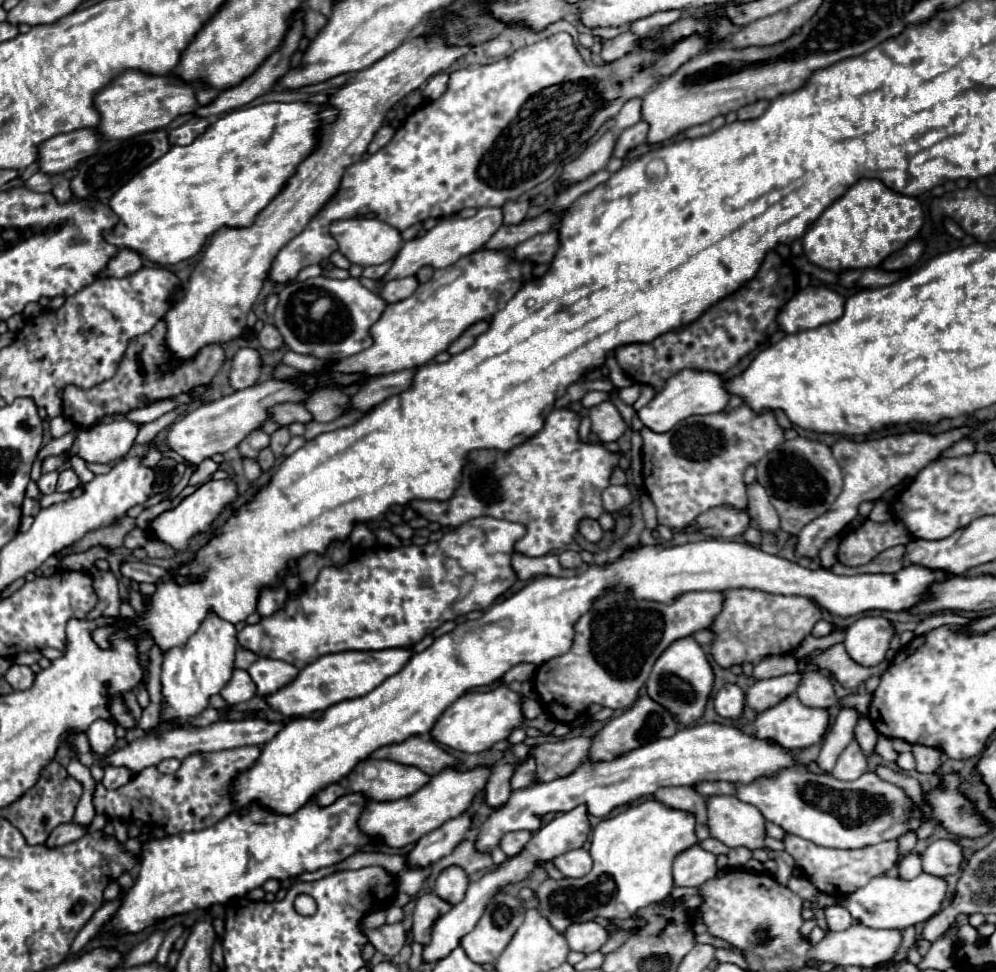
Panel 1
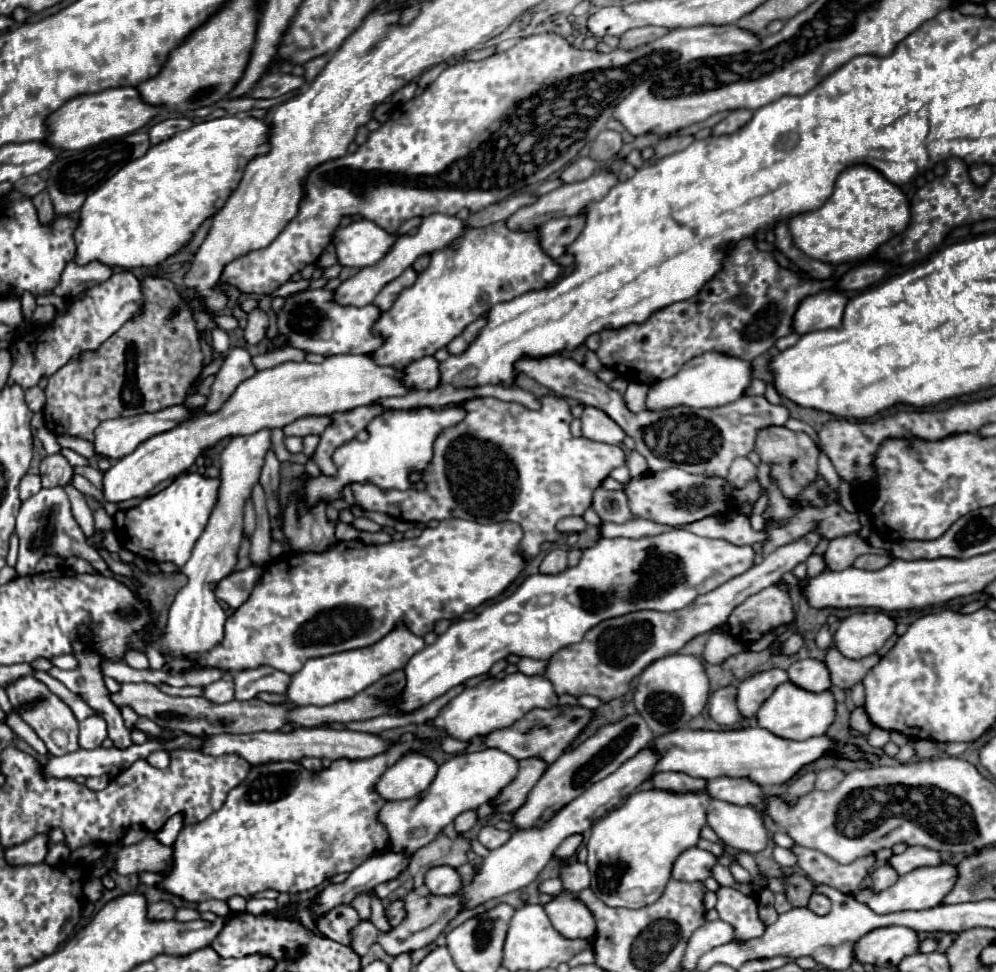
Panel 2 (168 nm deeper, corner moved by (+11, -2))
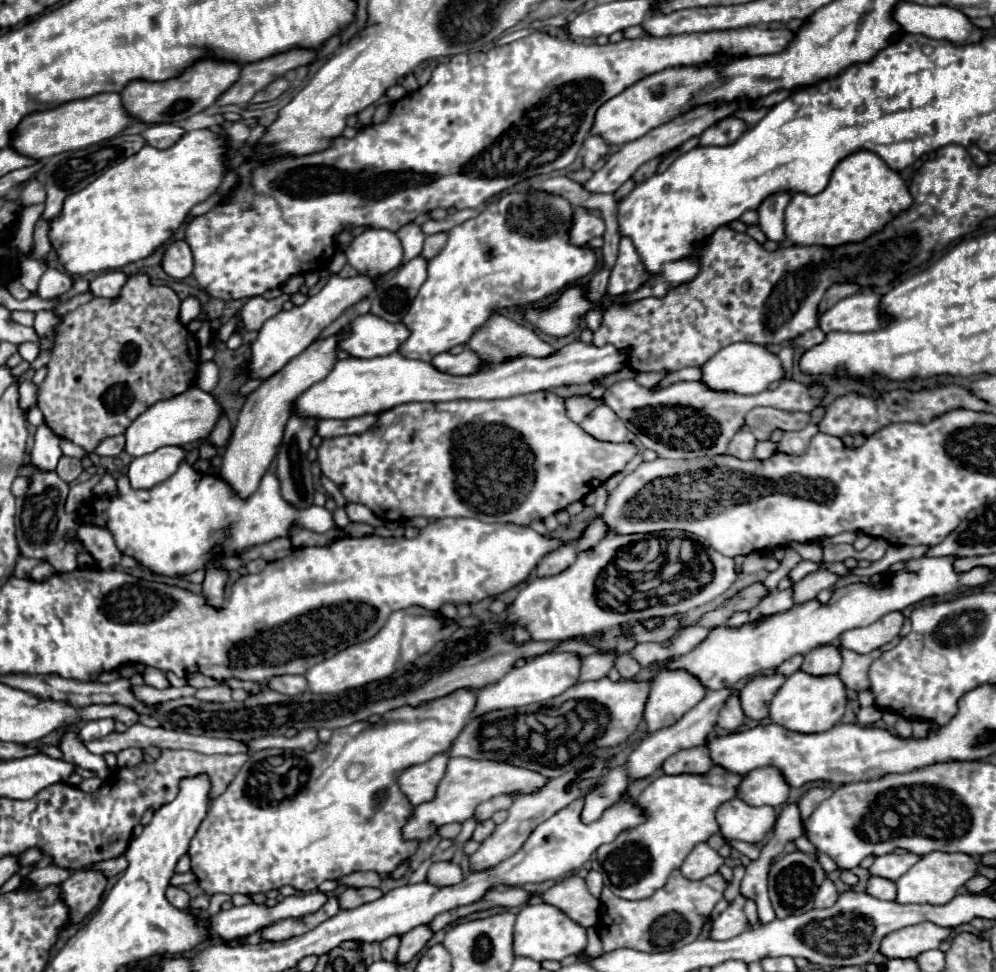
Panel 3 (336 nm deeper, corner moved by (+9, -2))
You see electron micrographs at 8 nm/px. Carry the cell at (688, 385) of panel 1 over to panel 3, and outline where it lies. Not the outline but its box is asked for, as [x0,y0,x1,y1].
[700,342,784,394]

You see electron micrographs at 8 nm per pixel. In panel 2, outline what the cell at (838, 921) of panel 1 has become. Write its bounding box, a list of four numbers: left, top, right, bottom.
[808,894,830,916]

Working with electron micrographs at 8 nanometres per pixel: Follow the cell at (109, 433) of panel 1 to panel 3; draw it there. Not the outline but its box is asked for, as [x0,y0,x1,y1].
[124,386,222,456]

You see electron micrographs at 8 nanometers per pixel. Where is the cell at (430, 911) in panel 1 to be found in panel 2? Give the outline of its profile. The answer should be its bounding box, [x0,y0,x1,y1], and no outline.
[350,892,462,956]

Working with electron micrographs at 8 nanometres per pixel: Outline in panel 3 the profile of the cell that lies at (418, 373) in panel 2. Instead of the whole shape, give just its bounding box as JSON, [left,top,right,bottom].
[432,350,482,376]

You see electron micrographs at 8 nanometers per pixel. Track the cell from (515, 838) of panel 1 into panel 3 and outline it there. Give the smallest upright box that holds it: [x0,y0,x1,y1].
[472,820,496,842]

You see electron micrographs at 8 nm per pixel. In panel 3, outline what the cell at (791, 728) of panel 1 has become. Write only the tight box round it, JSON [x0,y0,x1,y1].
[770,672,846,734]

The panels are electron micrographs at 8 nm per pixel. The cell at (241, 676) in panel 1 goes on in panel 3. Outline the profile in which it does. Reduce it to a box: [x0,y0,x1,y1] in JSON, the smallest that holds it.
[196,686,230,702]

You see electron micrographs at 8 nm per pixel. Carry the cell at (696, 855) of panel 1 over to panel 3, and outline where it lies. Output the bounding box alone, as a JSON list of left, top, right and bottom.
[680,842,724,880]

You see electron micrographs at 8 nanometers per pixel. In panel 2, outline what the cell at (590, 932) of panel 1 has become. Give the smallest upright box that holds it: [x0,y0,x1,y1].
[544,890,596,938]

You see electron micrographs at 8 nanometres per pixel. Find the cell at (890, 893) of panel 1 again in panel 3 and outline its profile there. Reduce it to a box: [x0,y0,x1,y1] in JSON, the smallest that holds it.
[894,852,978,906]

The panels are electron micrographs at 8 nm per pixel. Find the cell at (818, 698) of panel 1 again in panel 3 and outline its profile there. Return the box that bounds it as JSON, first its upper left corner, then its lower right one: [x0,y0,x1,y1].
[800,646,840,676]

